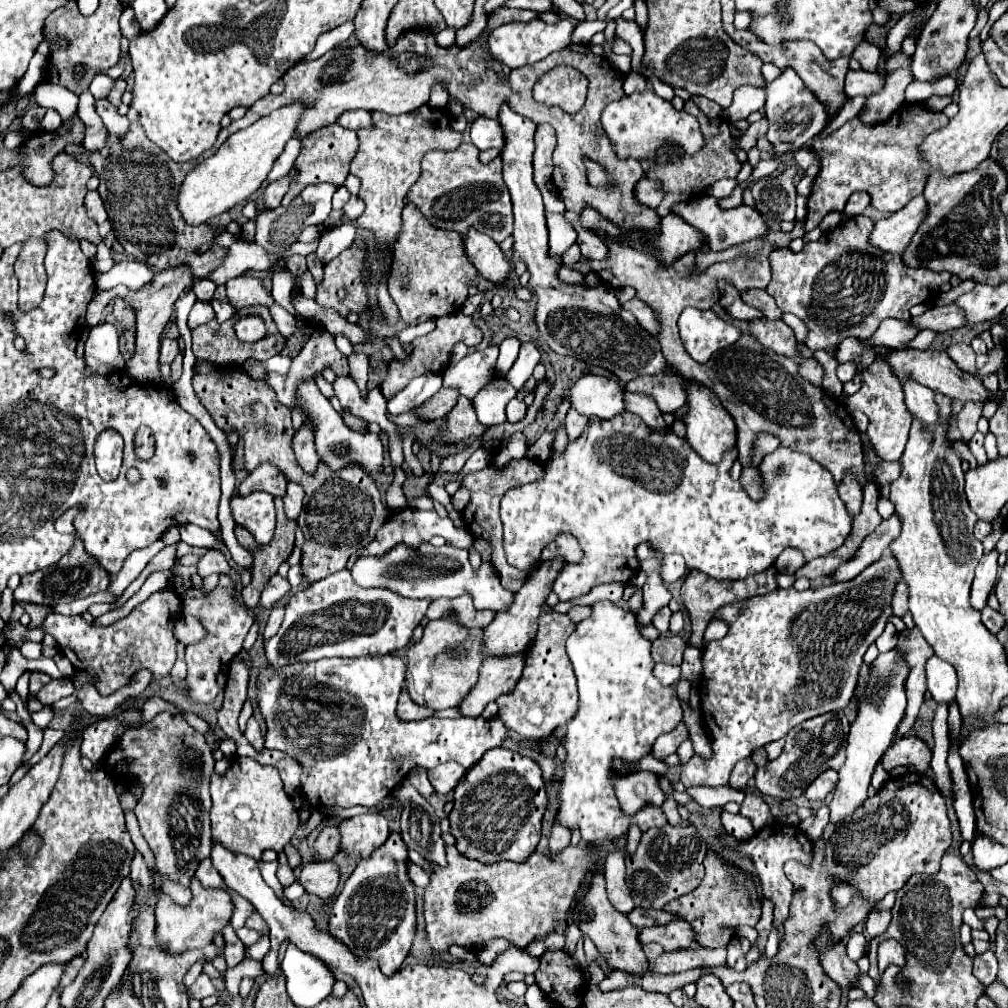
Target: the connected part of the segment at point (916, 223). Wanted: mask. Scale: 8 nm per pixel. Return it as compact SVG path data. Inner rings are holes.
M919 195L917 199L911 199L901 211L879 219L869 241L883 251L903 253L913 235L919 231L921 223L925 221L925 215L929 215L927 199Z

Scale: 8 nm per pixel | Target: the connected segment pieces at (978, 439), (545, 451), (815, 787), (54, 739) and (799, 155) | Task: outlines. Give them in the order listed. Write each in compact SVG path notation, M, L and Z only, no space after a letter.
M979 433L979 435L973 435L973 439L969 441L969 449L975 455L975 459L977 459L979 465L987 461L987 453L985 453L985 447L983 447L983 439L985 439L985 435Z
M543 433L540 438L529 446L525 457L545 462L553 449L554 438L550 433Z
M829 769L825 773L821 773L805 791L805 797L809 801L823 801L829 797L829 793L835 789L837 785L837 771Z
M46 728L43 734L43 742L39 750L32 756L32 758L23 764L24 767L31 767L34 763L38 763L47 753L52 749L53 745L58 743L64 736L64 732L61 730L55 730L51 728Z
M799 149L797 153L795 153L795 163L803 169L803 171L807 171L811 165L821 165L821 157L813 151L813 149Z

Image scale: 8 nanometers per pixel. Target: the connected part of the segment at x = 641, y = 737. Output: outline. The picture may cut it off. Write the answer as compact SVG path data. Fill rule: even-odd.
M599 601L593 607L593 615L581 623L567 639L567 655L573 663L577 683L579 683L579 709L575 717L567 723L565 733L565 751L567 757L563 761L563 777L557 789L557 813L555 823L573 831L575 827L581 831L583 841L615 841L625 837L631 825L639 825L641 831L651 827L667 825L667 817L661 807L645 805L635 815L625 815L613 787L615 777L623 777L627 773L617 771L613 767L615 759L623 761L627 767L635 767L639 759L651 753L655 739L663 733L671 733L679 721L683 719L683 701L677 695L675 685L661 685L661 681L653 675L653 657L651 657L651 641L647 641L637 627L635 615L625 611L611 601Z

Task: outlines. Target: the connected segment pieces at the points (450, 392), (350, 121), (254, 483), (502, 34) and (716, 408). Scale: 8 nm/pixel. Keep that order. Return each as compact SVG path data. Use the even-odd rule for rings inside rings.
M443 387L437 395L433 395L433 399L429 399L429 403L425 403L421 409L419 409L419 415L427 421L433 421L433 419L441 419L445 417L455 405L457 405L457 399L461 395L457 393L457 387Z
M345 111L337 123L345 129L359 131L359 129L373 127L373 121L371 121L371 113L367 111Z
M263 463L263 467L257 467L253 473L247 475L247 479L239 485L237 495L249 495L249 493L260 491L283 498L287 483L284 475L276 467L270 463Z
M541 19L535 21L527 21L527 23L505 23L497 29L491 31L489 35L489 49L493 53L495 59L503 61L509 67L523 67L523 65L531 65L537 63L541 59L545 59L549 53L553 51L561 51L565 47L571 45L571 35L573 35L573 21L571 19L561 19L555 25L547 25Z
M689 387L689 413L683 415L687 425L687 443L707 461L721 463L725 451L737 447L737 429L733 417L721 407L721 401L707 387Z

